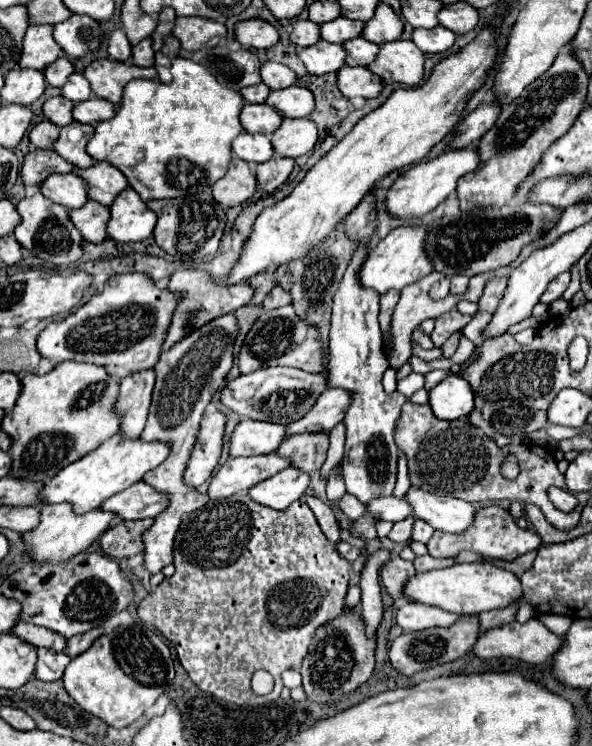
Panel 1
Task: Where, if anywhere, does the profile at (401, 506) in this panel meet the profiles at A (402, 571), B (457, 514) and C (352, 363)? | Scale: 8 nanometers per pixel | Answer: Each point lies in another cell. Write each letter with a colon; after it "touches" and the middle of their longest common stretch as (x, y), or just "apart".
A: apart
B: touches (410, 505)
C: touches (378, 497)

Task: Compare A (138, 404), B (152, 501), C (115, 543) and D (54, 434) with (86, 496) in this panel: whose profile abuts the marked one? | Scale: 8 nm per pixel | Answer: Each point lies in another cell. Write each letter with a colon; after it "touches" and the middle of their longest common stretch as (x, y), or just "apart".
A: touches (127, 438)
B: touches (119, 493)
C: apart
D: touches (81, 457)

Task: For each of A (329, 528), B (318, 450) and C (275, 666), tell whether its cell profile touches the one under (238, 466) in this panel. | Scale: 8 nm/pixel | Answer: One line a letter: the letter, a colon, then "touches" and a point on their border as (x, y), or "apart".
A: apart
B: touches (284, 457)
C: touches (228, 496)

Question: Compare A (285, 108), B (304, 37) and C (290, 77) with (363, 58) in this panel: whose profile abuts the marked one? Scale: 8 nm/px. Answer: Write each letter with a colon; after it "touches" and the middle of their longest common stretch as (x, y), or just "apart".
A: apart
B: apart
C: apart

